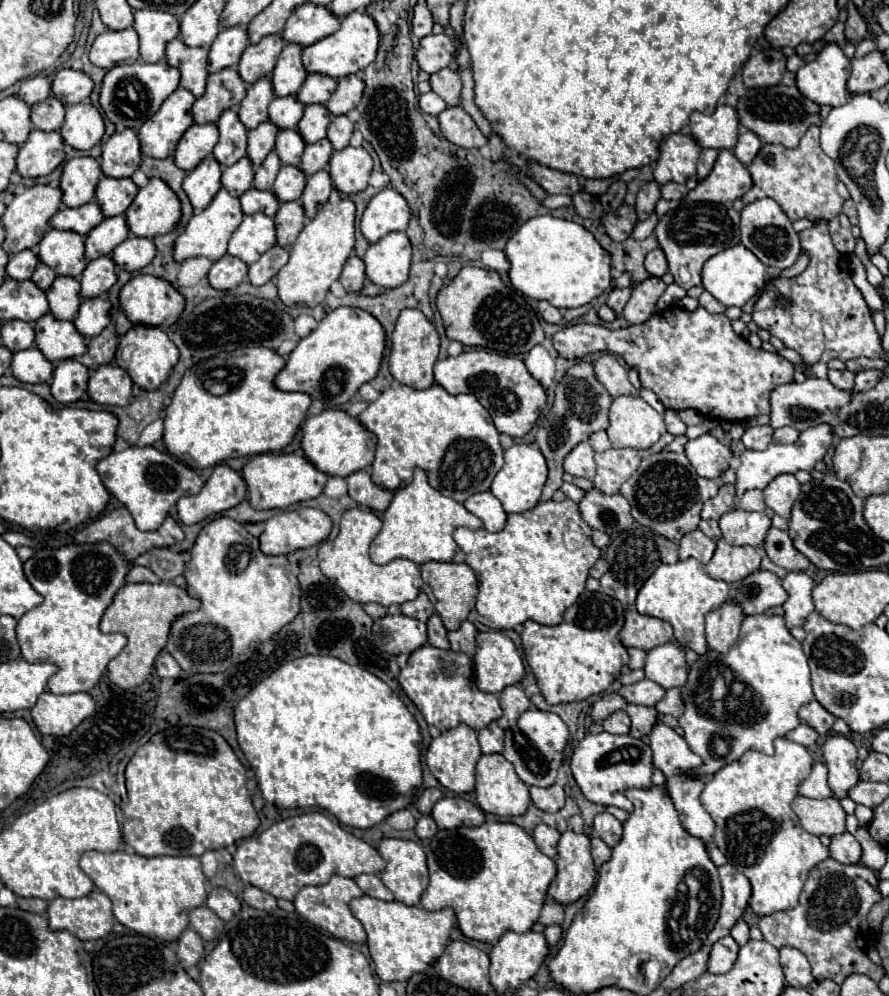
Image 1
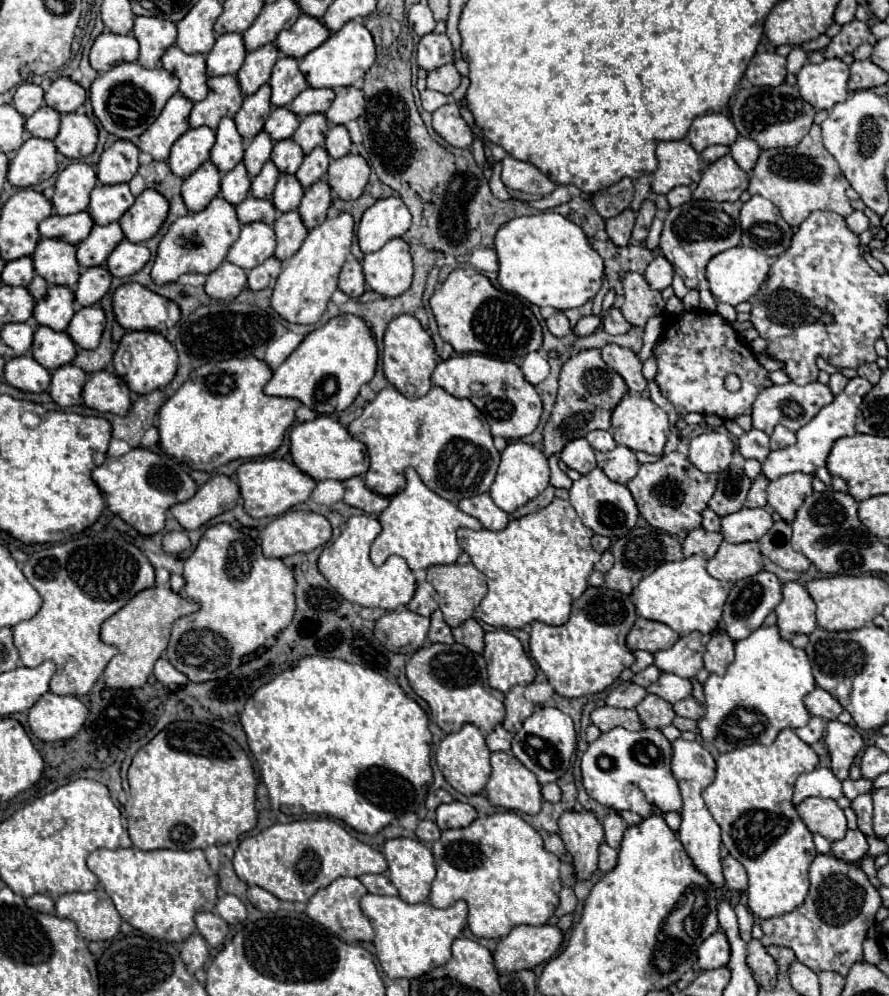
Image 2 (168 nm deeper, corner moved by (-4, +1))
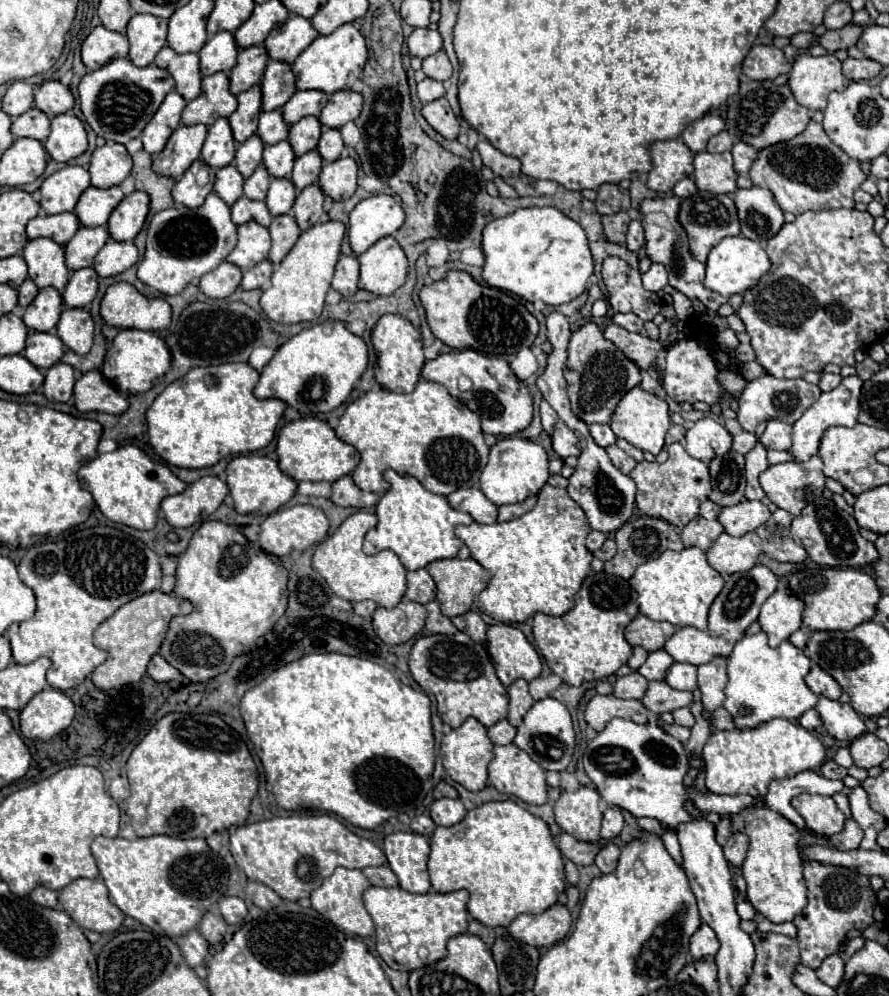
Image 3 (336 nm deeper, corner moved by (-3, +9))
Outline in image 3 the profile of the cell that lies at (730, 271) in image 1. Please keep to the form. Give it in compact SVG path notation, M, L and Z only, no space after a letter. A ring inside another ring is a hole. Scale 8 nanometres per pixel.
M746 236L724 238L708 254L704 286L726 296L726 298L730 298L732 294L744 294L748 288L752 288L768 268L770 268L770 260L768 260L762 244L758 244L758 242L754 242Z

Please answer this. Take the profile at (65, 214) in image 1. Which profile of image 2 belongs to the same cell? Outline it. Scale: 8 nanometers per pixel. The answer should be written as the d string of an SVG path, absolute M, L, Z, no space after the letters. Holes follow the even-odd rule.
M77 212L69 216L49 216L39 224L39 234L43 238L61 238L69 244L79 244L89 236L93 220L87 212Z

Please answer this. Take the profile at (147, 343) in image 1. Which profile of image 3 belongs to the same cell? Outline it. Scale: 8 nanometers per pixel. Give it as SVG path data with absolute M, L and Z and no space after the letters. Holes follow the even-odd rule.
M126 328L120 330L112 342L112 348L106 354L106 362L102 366L102 374L122 392L140 394L152 388L158 376L164 376L170 370L170 350L168 344L156 334L148 330L134 330Z

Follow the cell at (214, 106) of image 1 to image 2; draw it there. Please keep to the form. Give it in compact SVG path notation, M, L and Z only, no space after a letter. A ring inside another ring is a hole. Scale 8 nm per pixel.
M235 76L209 78L207 86L209 86L207 98L201 102L195 102L195 106L191 110L191 116L189 116L191 128L209 126L211 130L215 130L223 116L233 118L241 108L243 92L241 92Z

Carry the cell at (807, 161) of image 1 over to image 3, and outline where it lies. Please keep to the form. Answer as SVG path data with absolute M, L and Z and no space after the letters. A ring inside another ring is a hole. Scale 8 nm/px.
M810 122L808 128L792 140L762 148L750 168L754 186L768 188L784 212L800 216L806 210L824 208L854 208L854 190L866 180L860 164L848 158L836 144L830 142L822 124Z

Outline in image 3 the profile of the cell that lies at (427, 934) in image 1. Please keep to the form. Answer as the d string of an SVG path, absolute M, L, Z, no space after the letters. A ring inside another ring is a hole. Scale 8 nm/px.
M370 886L362 898L366 910L370 912L376 924L378 954L392 970L412 972L442 960L446 956L446 942L452 936L466 932L468 928L466 902L470 894L466 890L448 894L438 894L438 892L410 894L398 886L396 888Z

